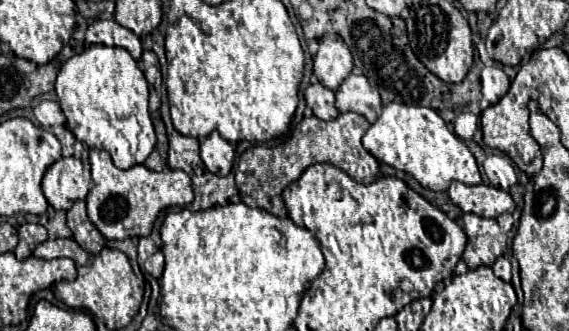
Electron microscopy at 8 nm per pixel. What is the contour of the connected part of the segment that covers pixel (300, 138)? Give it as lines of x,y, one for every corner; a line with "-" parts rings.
356,112
340,114
336,120
320,120
316,116
304,118
292,130
290,138
276,148
268,146
252,146
240,156
238,172
236,172
236,186
240,190
242,202
248,208
262,208
274,216
288,216
288,210
282,200
282,190
296,182
302,172
320,162
328,162
340,170
344,170
352,180
360,184
370,184
378,176
378,160
362,148
362,136
366,132
368,120

